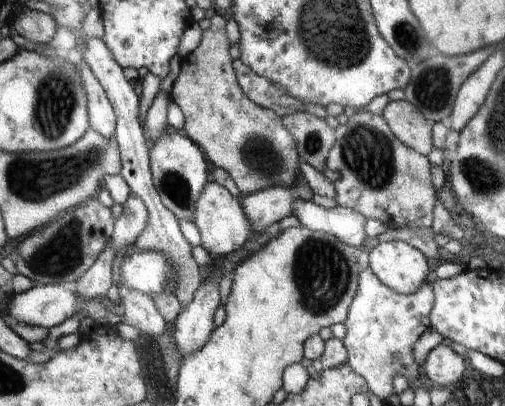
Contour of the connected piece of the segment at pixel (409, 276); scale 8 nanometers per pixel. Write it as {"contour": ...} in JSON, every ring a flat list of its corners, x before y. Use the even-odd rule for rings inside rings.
{"contour":[[403,241,381,242,369,254,369,267,384,285,409,296,423,288,429,272,427,258]]}

